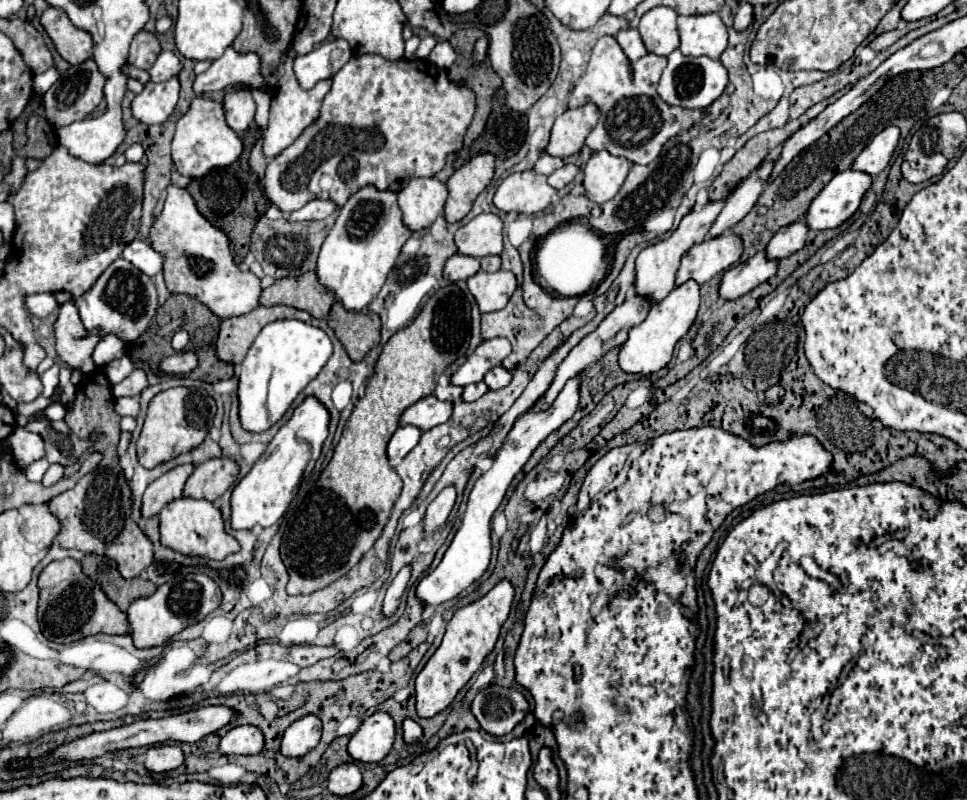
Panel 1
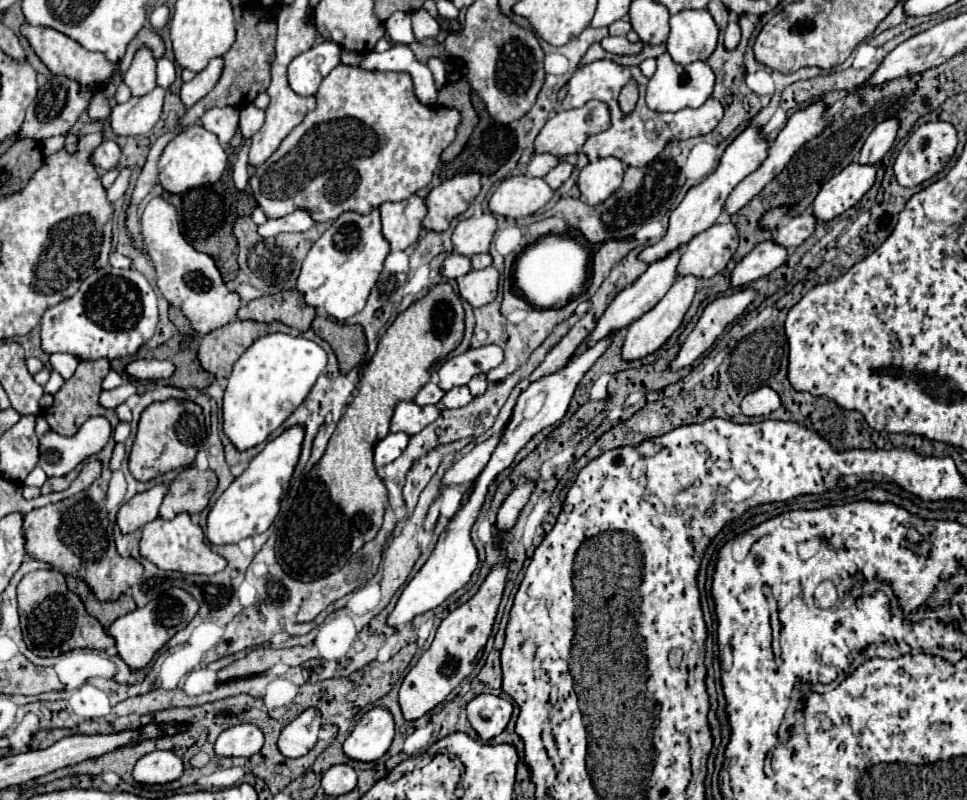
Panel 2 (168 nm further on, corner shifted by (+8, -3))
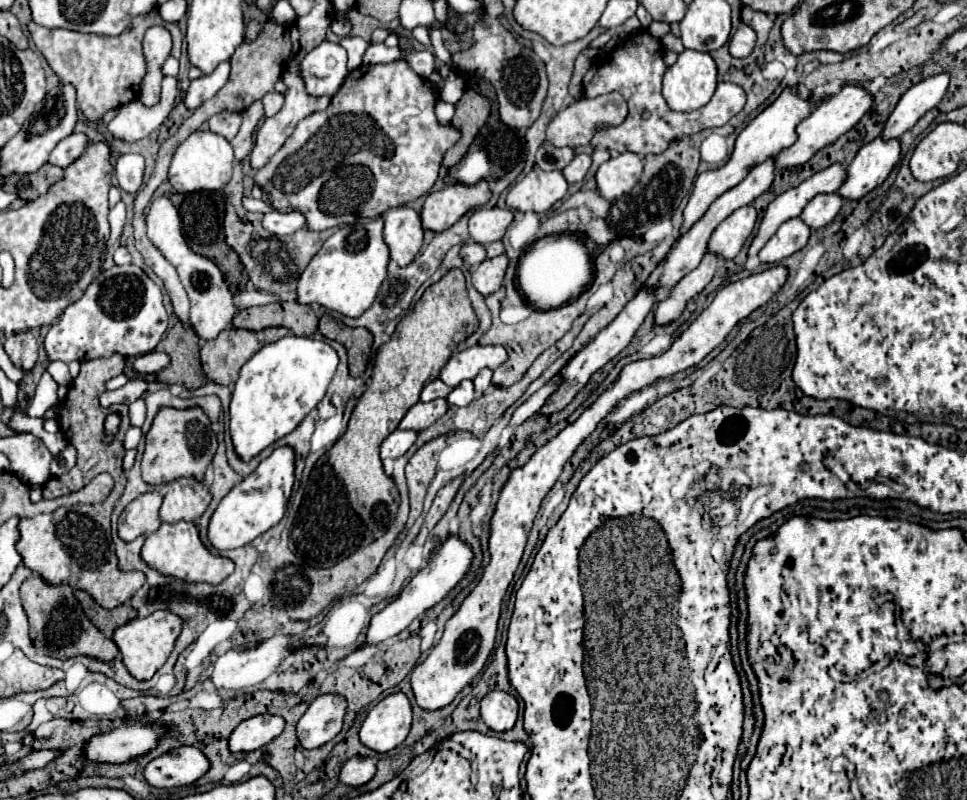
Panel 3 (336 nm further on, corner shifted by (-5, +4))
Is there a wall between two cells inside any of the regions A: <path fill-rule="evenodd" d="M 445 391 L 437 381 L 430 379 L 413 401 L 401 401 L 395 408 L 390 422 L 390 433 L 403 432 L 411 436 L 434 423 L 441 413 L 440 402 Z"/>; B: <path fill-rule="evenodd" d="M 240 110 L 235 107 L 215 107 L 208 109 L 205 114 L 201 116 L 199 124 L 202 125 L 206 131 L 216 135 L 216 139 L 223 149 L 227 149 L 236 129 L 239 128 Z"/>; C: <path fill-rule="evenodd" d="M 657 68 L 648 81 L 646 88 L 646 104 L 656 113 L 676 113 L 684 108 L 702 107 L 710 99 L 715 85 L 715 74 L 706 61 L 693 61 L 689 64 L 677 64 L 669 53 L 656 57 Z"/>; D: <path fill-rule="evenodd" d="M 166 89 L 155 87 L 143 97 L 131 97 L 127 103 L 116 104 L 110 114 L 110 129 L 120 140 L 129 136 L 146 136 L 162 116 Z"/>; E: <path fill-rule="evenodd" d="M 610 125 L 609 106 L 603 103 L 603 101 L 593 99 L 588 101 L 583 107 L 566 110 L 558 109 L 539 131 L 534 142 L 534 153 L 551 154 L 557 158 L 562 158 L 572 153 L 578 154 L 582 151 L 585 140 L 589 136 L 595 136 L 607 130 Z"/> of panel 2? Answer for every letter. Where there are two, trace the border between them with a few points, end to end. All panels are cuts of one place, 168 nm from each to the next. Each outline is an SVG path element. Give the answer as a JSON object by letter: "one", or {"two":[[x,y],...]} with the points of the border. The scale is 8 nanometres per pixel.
{"A":{"two":[[412,401],[421,406],[431,403],[439,405]]},"B":"one","C":"one","D":"one","E":"one"}

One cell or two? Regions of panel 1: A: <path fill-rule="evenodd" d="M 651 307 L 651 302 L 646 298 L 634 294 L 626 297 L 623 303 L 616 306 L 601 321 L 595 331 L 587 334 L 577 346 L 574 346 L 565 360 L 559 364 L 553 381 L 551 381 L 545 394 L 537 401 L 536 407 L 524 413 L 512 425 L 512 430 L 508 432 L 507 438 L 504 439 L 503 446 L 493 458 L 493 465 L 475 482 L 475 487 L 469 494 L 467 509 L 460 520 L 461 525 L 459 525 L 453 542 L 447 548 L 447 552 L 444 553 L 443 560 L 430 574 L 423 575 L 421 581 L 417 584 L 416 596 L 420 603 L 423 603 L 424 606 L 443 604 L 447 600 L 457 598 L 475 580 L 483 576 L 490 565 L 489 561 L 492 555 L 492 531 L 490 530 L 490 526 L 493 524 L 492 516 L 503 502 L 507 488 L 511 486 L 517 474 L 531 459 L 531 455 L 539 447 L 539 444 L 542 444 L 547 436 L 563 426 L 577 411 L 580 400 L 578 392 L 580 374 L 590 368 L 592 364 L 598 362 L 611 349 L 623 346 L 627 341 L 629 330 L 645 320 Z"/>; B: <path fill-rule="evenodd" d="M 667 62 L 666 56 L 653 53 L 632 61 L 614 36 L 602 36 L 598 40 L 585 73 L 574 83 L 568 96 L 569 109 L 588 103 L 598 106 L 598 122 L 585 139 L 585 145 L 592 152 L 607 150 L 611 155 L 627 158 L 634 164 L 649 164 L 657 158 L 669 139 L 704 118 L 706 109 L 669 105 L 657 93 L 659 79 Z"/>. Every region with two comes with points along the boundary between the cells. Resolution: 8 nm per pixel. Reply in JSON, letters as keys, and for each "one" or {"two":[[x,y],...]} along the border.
{"A":{"two":[[578,378],[576,376],[572,377],[560,389],[547,408],[536,407]]},"B":"one"}

